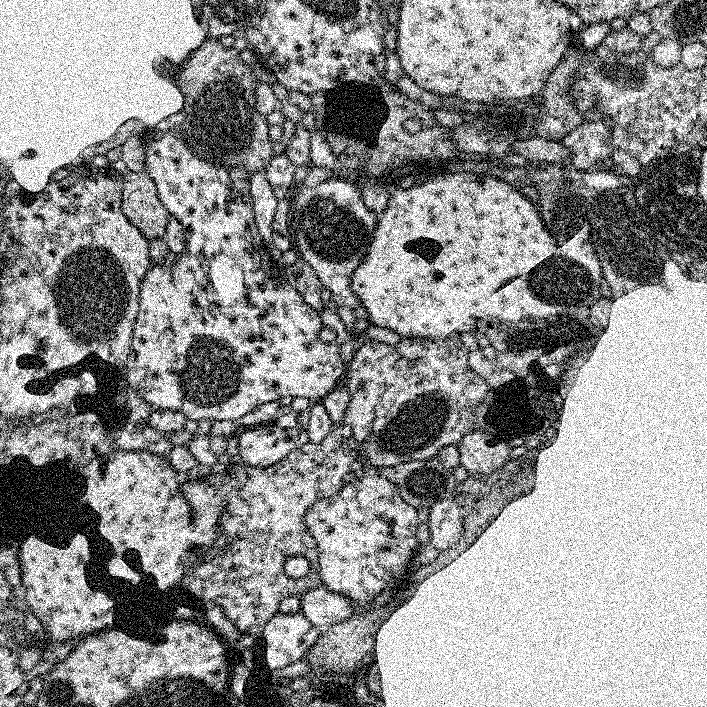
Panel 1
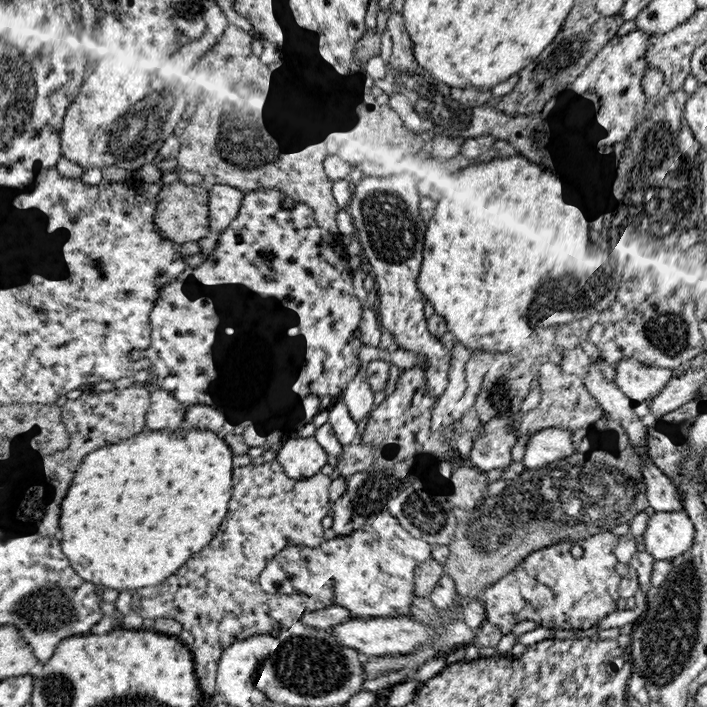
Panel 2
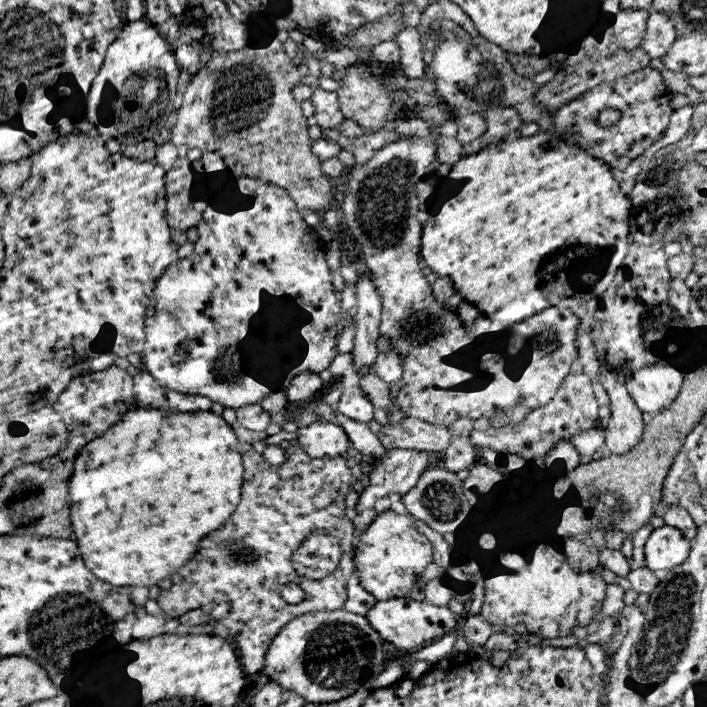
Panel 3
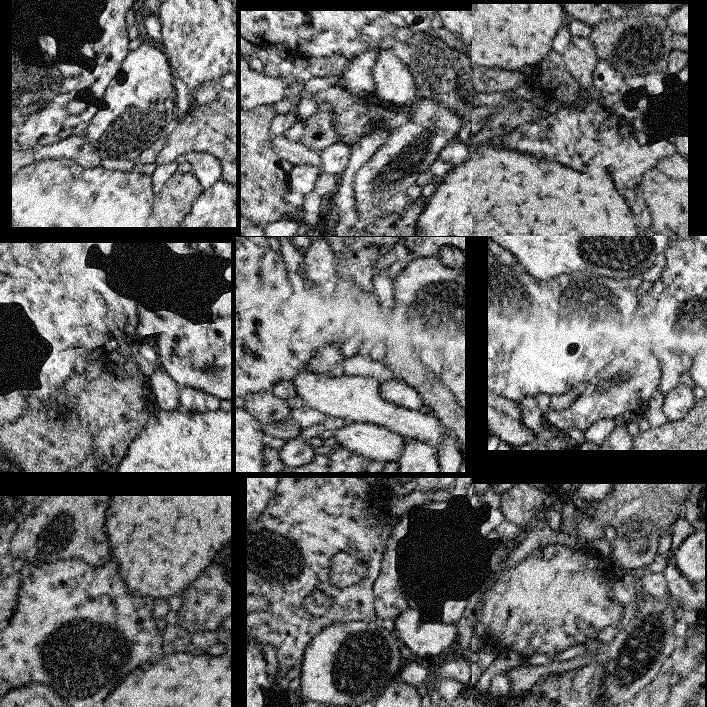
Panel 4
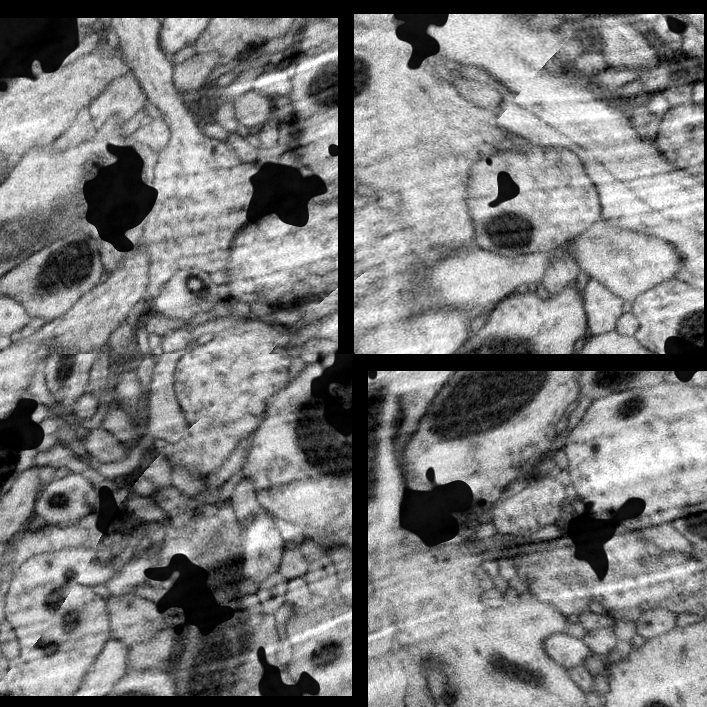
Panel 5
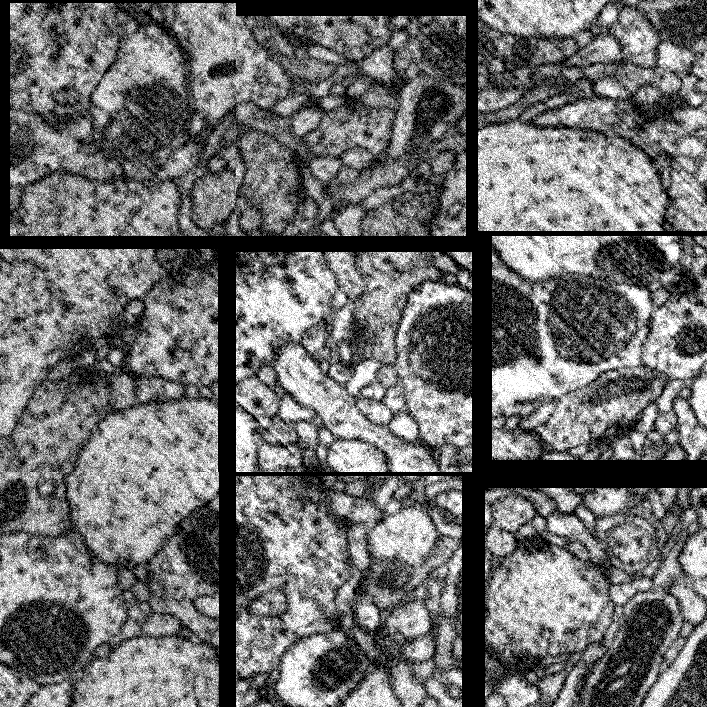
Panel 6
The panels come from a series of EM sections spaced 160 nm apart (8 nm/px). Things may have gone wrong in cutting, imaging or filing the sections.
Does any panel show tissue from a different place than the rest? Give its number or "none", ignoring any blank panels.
5

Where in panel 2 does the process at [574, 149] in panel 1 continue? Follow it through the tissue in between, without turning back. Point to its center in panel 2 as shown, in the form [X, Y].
[618, 66]

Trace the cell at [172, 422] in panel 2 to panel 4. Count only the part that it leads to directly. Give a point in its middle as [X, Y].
[165, 390]

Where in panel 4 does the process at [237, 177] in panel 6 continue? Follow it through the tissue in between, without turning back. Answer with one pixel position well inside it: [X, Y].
[208, 170]

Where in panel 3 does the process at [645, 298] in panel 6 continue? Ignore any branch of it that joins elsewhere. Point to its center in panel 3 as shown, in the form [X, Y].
[446, 378]

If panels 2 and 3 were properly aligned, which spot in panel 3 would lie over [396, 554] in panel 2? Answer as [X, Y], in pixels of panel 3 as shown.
[398, 543]

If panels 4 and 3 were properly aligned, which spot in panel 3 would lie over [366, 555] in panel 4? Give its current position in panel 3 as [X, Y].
[339, 549]

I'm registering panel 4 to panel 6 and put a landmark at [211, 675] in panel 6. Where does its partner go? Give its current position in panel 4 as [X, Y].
[264, 667]

